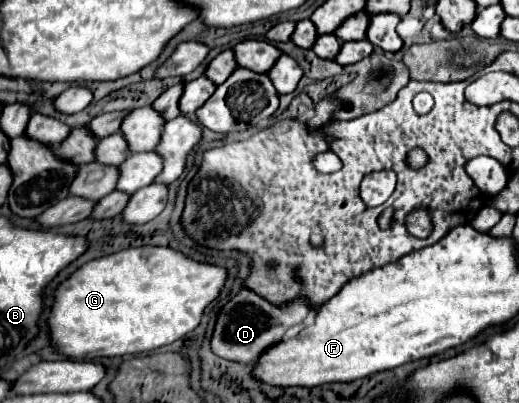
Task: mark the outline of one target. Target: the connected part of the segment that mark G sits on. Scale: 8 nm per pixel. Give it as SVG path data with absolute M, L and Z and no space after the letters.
M161 246L129 248L91 260L77 268L67 280L59 282L53 292L53 306L47 318L51 346L69 360L115 358L167 346L199 326L205 306L219 296L225 278L225 268L195 262L177 250Z

